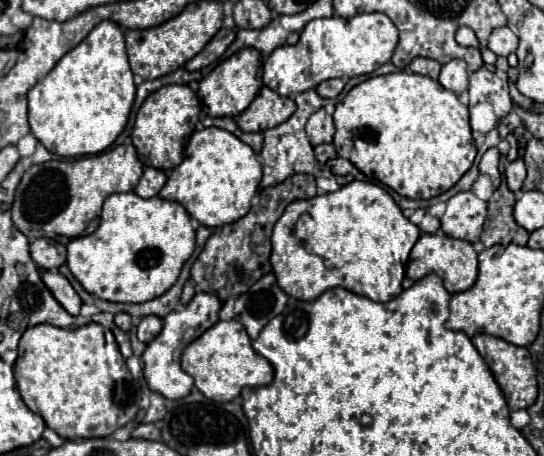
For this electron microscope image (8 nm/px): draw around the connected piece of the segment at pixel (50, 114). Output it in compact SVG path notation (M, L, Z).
M102 21L28 91L32 135L50 153L60 157L102 153L122 133L134 103L134 93L136 85L124 49L124 33L116 23Z

